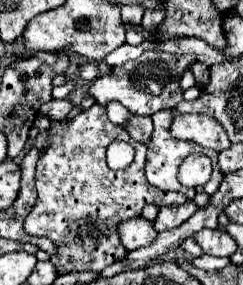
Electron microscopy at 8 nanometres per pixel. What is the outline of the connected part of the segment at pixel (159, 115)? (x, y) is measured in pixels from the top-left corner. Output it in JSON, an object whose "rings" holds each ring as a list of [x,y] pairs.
{"rings":[[[160,110],[160,112],[156,112],[156,114],[150,116],[150,118],[152,118],[152,122],[154,122],[154,130],[152,134],[152,144],[148,144],[147,146],[146,178],[148,178],[148,182],[150,182],[154,188],[158,188],[158,190],[182,192],[182,194],[186,194],[188,200],[194,200],[194,194],[196,194],[196,192],[190,192],[190,188],[184,188],[184,186],[178,182],[176,174],[178,174],[178,166],[182,164],[182,160],[184,160],[190,152],[202,152],[202,154],[206,154],[206,156],[212,160],[212,166],[214,166],[212,178],[210,178],[210,182],[204,186],[206,192],[212,196],[212,194],[218,190],[218,186],[220,186],[220,182],[222,182],[222,178],[224,178],[222,172],[220,172],[220,166],[218,166],[218,152],[214,152],[214,150],[210,150],[210,148],[204,148],[204,146],[198,146],[198,144],[192,144],[192,142],[184,142],[184,140],[174,138],[174,136],[170,134],[170,126],[172,126],[172,120],[174,120],[172,110]]]}

